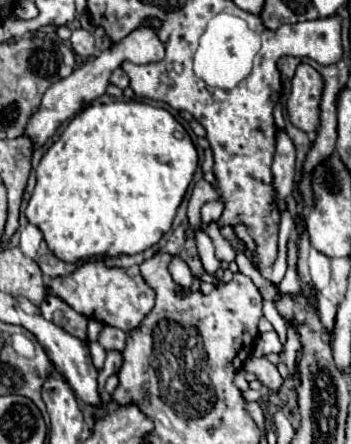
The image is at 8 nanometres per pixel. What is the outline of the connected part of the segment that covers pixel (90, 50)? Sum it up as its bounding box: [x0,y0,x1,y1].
[71,29,95,57]

